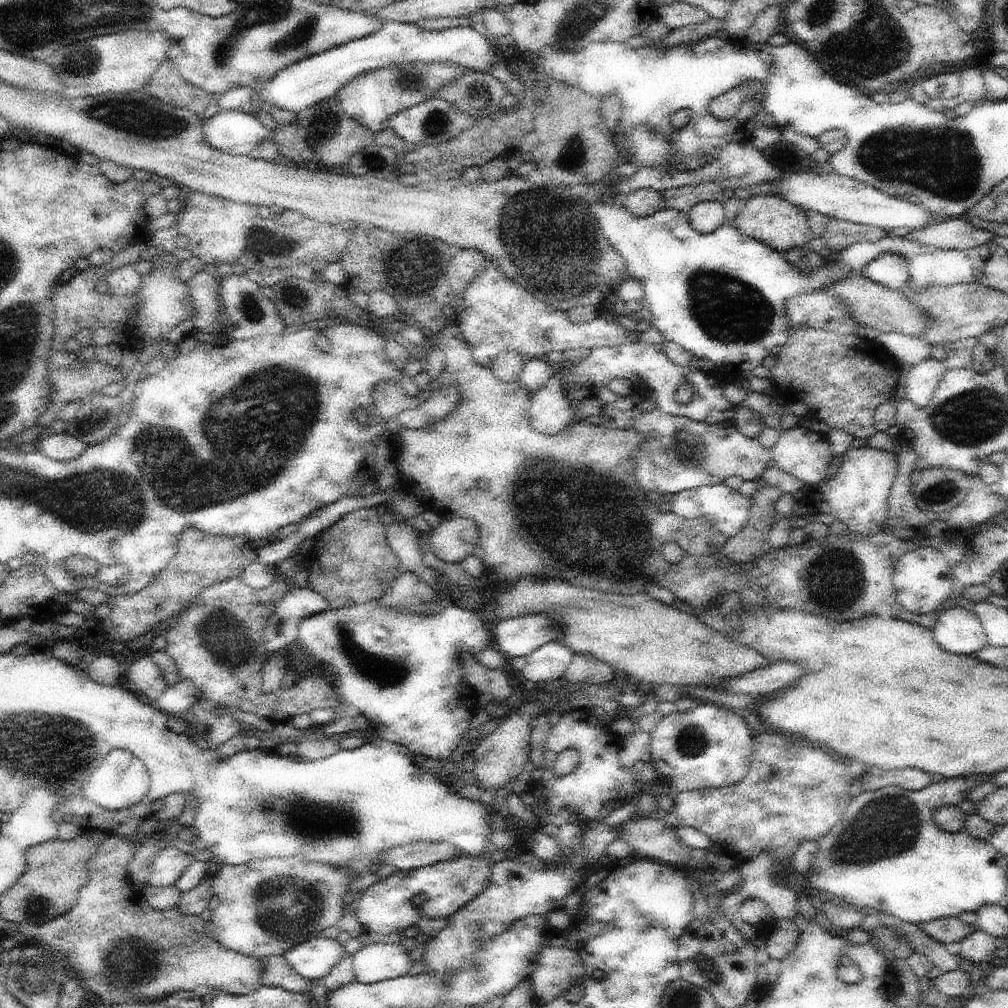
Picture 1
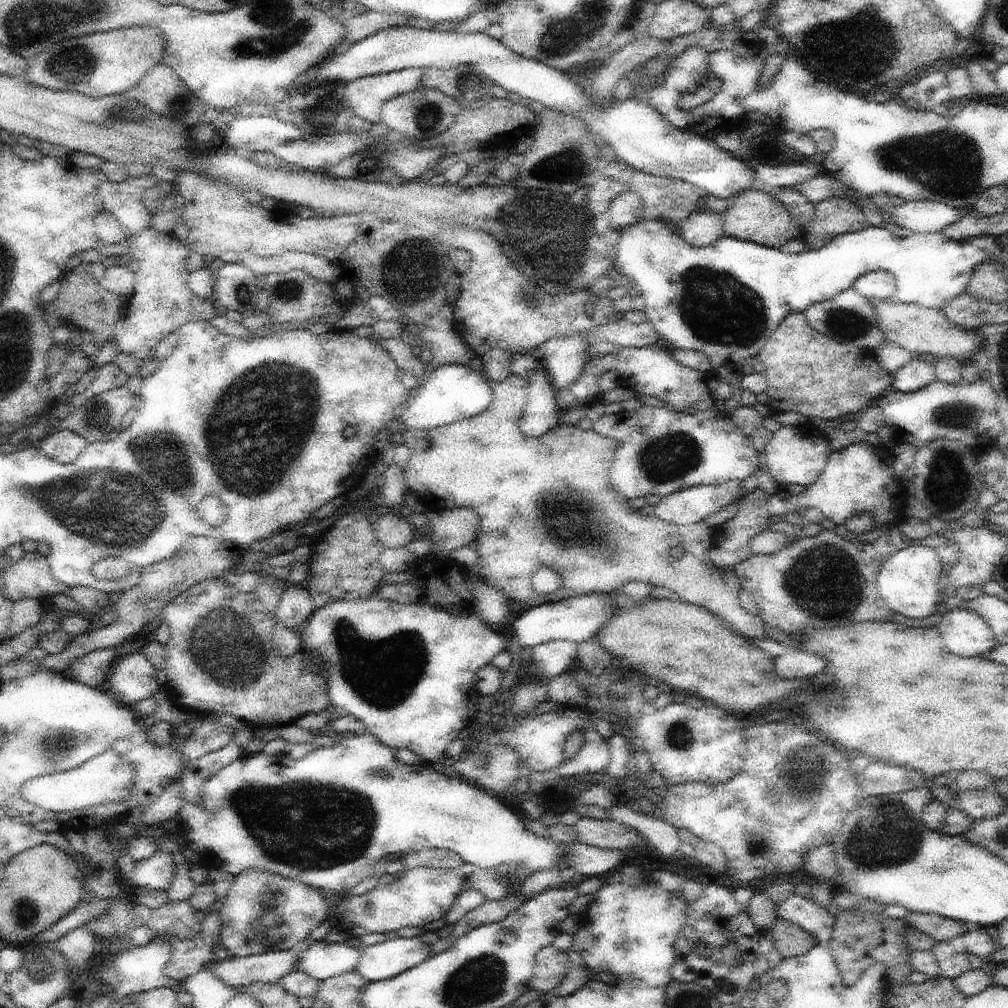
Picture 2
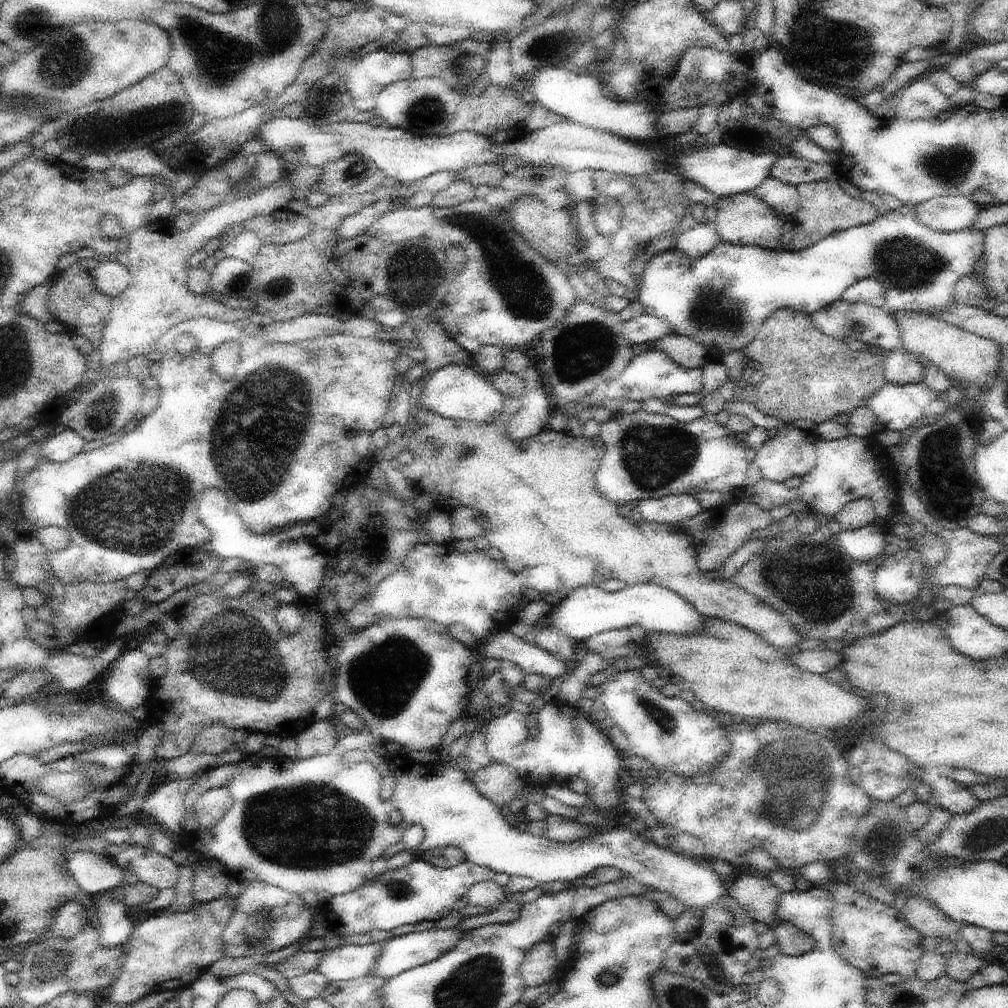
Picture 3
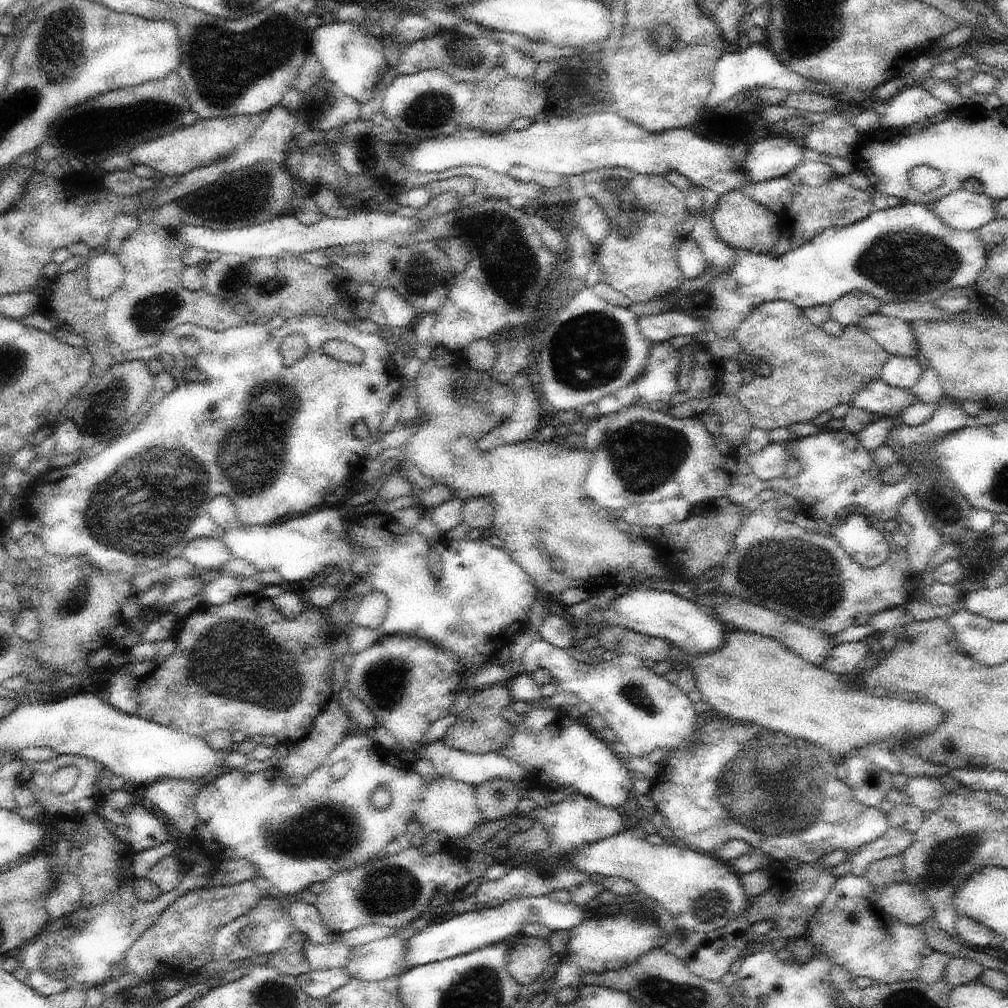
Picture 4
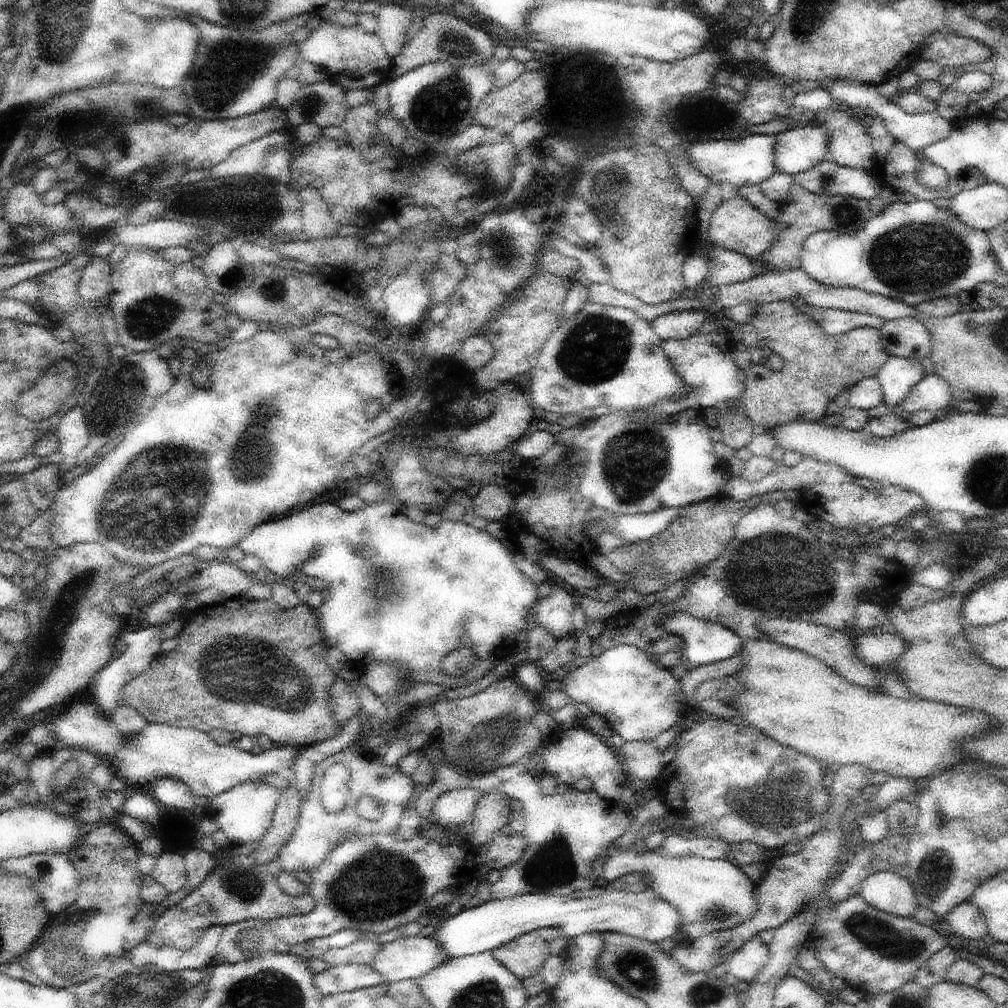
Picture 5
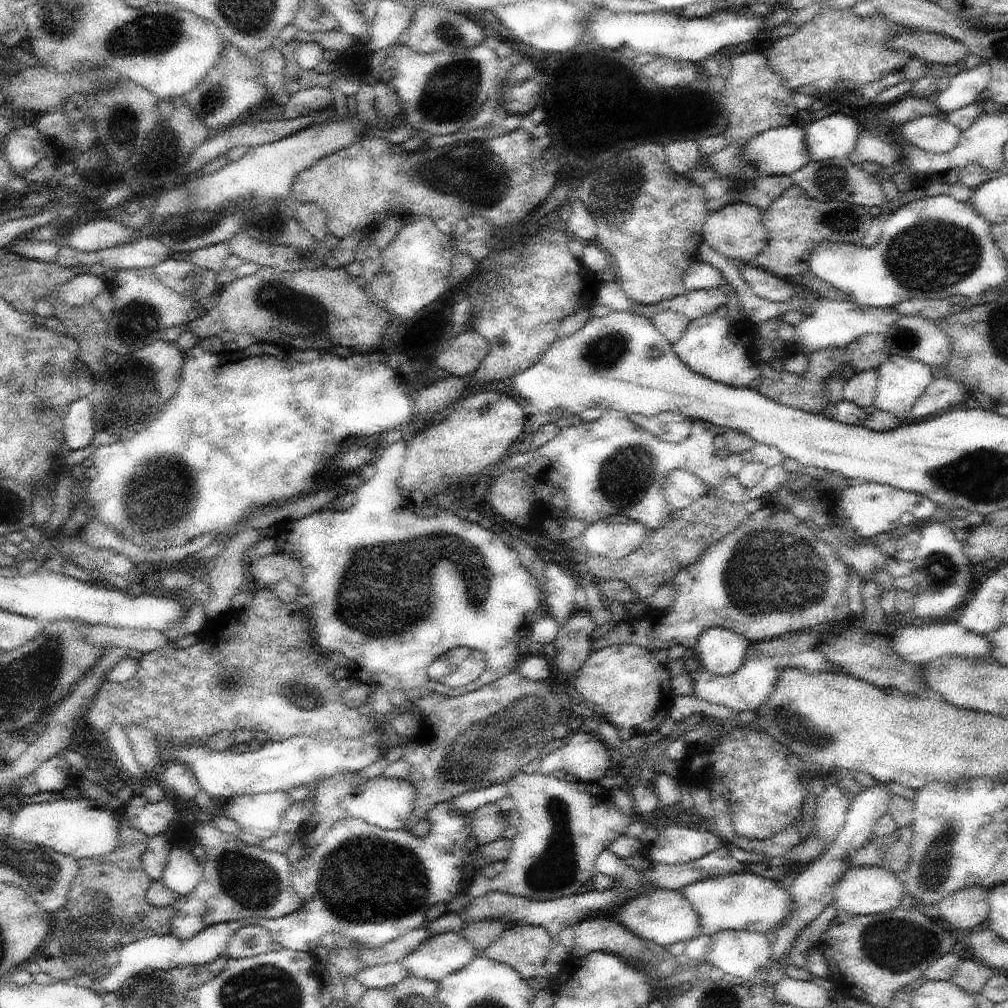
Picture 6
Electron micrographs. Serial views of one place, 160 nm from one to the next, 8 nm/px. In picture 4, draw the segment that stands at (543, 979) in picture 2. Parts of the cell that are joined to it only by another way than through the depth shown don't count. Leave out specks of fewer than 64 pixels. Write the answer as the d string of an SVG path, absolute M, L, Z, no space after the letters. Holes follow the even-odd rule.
M518 937L508 955L512 978L522 986L536 982L547 970L552 955L549 938Z

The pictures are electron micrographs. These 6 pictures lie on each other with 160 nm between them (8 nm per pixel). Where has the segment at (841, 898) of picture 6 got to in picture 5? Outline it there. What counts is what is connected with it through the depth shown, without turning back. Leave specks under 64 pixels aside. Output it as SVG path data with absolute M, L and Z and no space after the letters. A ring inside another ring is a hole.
M874 871L859 892L874 908L899 917L914 917L921 907L910 881L890 871Z

